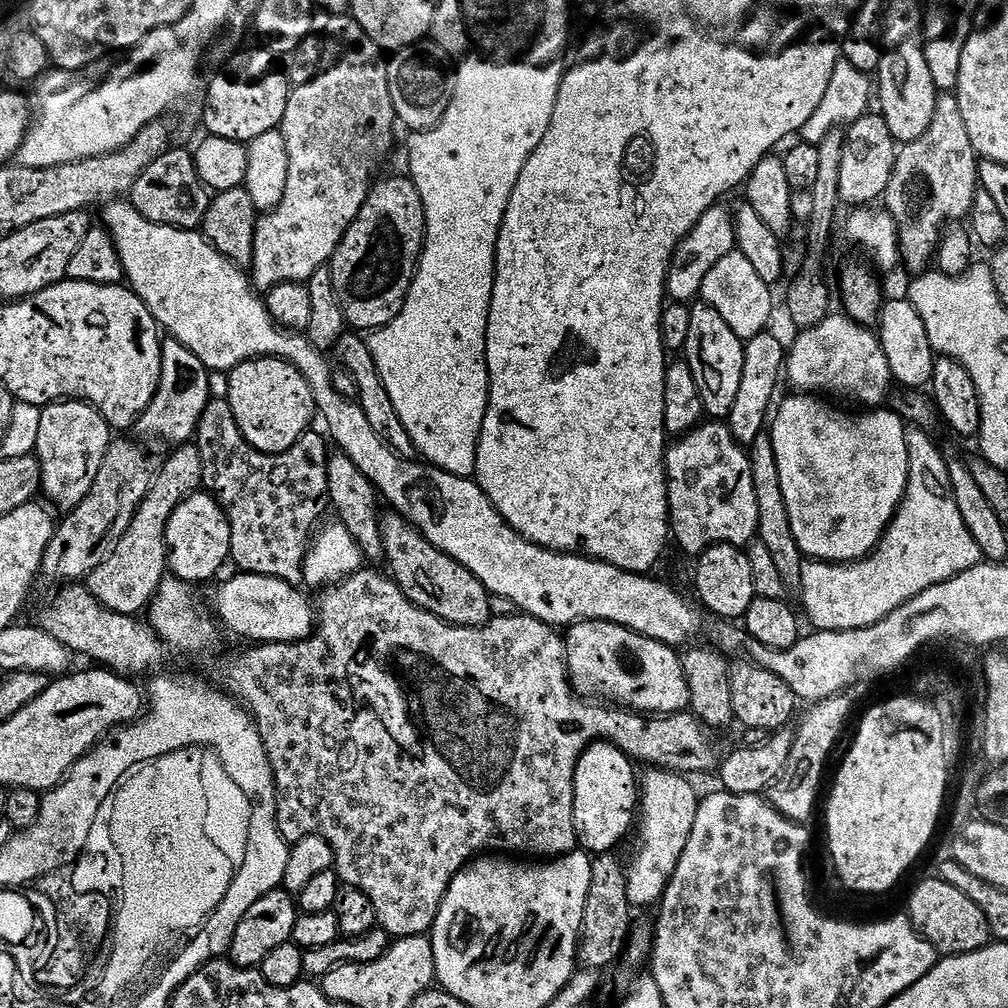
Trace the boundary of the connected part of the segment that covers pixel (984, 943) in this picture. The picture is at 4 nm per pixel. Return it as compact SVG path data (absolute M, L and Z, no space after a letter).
M939 878L922 881L909 894L906 915L922 939L930 942L930 946L934 946L934 950L941 957L977 952L988 947L993 939L990 926L986 922L986 914L982 914L982 909L970 898L966 898L962 890Z

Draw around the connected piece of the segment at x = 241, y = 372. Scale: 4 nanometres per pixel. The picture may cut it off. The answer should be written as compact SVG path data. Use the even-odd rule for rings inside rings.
M265 356L259 360L247 360L227 373L228 393L226 399L238 422L238 430L258 451L266 454L282 454L298 442L313 427L312 419L318 413L314 394L310 394L310 382L285 360Z

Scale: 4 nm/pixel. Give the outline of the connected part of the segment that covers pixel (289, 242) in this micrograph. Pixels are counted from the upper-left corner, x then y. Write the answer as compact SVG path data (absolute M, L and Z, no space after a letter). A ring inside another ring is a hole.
M332 14L327 19L320 73L306 82L306 86L289 91L286 114L278 129L286 138L290 171L286 174L286 194L282 196L282 202L278 202L273 212L263 213L257 219L254 230L250 279L253 288L260 294L266 294L274 286L282 286L286 282L305 283L331 261L346 230L350 230L354 218L358 218L366 198L372 193L372 185L381 175L380 167L391 154L392 143L396 140L398 121L394 98L390 98L389 57L385 49L372 41L370 34L358 26L351 14Z

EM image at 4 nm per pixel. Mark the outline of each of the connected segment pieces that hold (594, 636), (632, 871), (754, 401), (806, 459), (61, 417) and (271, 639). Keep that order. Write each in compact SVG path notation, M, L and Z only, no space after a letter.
M581 620L567 629L564 649L568 651L568 675L572 687L585 698L603 698L641 714L667 714L688 708L690 690L684 677L684 666L677 649L654 638L646 638L626 626L601 620Z
M653 767L645 771L638 784L638 832L640 828L640 845L636 848L636 864L629 863L628 901L633 909L648 908L659 905L664 897L666 886L678 870L678 858L690 842L690 830L694 830L694 814L698 795L692 789L687 775L678 772L665 772Z
M765 330L762 332L759 332L757 336L754 338L750 338L747 340L744 346L744 361L742 362L742 383L738 385L738 395L734 398L734 406L731 410L728 411L727 417L726 417L726 423L728 425L728 428L730 431L734 434L734 438L740 443L745 446L750 446L753 444L753 442L760 436L765 435L766 432L766 425L769 423L770 420L770 413L773 411L774 408L774 400L772 404L772 395L776 392L776 387L779 386L780 380L782 384L782 377L785 375L786 372L786 344L783 344L782 341L779 340L778 337L775 336L774 333L772 333L772 330Z
M791 395L781 404L779 401L770 420L770 435L794 542L798 542L805 557L814 560L827 560L830 564L865 560L880 544L906 494L909 429L899 414L891 410L864 410L861 416L851 416L831 408L829 401L819 395Z
M58 400L54 404L43 405L40 408L38 442L34 453L40 461L43 499L53 509L61 508L61 513L75 510L82 498L90 494L90 486L94 486L94 478L98 478L98 470L102 470L102 458L106 458L106 450L113 439L114 430L106 418L102 418L98 409L85 400Z
M235 574L216 592L216 612L220 615L219 623L229 628L236 636L248 640L244 642L259 642L262 644L296 644L300 640L309 640L312 633L316 631L318 623L318 612L312 604L299 591L297 585L290 582L282 582L278 578L259 576L258 574Z

